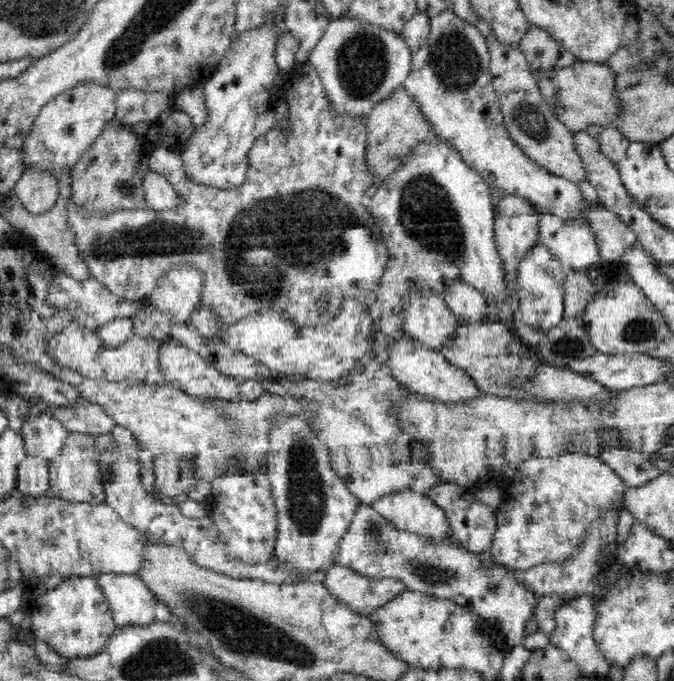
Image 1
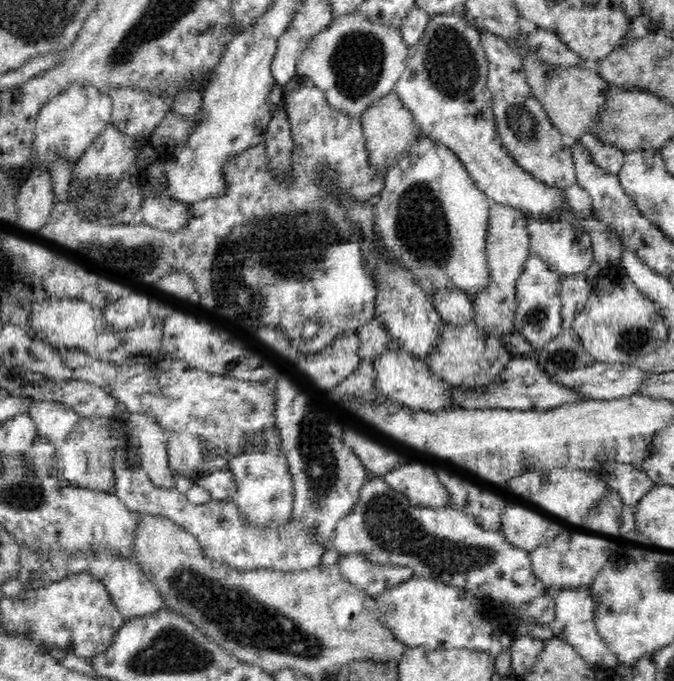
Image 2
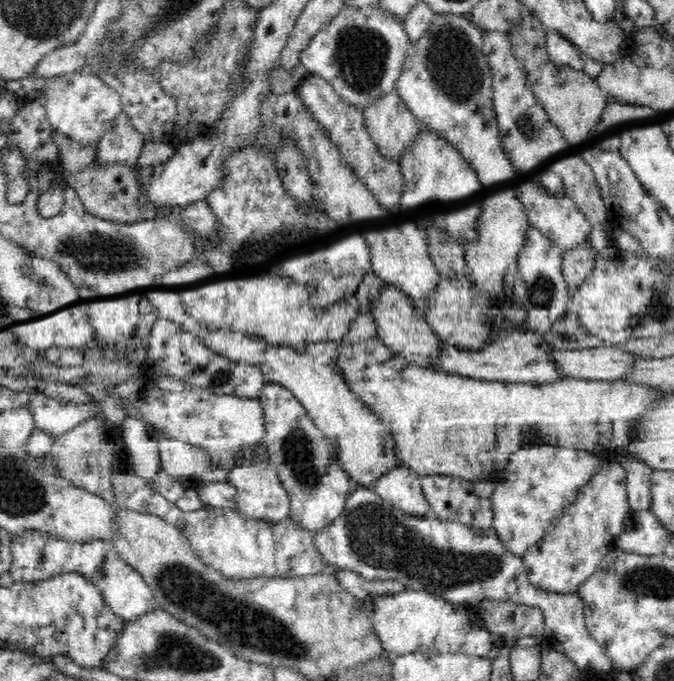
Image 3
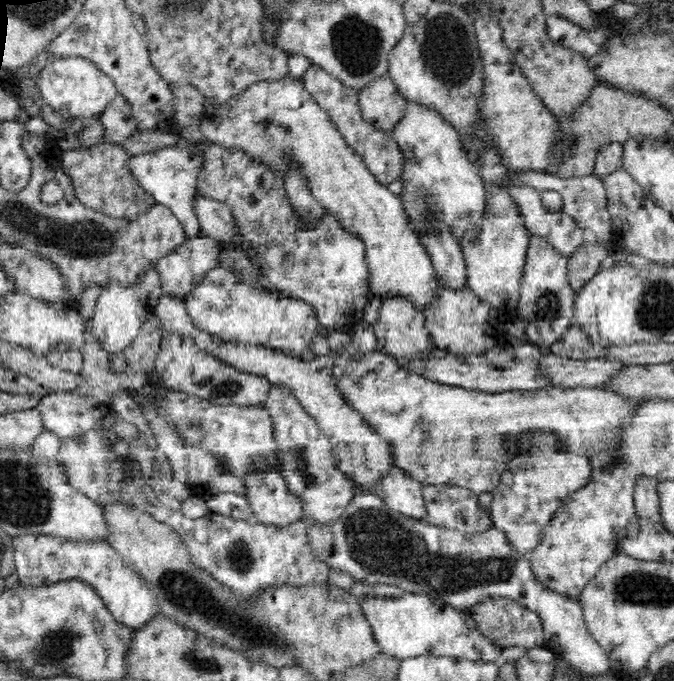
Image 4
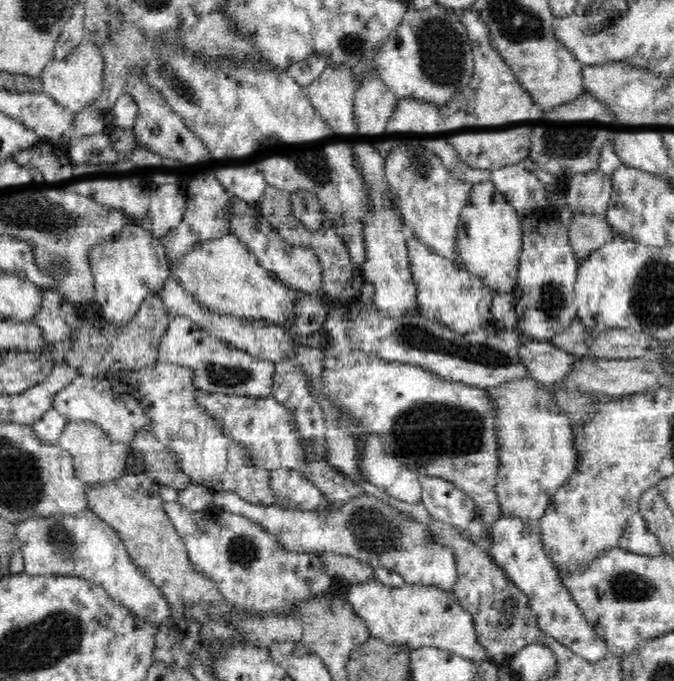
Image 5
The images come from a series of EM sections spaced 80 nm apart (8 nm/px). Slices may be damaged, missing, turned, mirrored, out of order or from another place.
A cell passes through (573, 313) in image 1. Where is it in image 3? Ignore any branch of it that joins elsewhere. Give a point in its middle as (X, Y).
(578, 264)

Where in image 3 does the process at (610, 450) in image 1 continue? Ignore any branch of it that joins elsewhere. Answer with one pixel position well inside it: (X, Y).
(638, 475)

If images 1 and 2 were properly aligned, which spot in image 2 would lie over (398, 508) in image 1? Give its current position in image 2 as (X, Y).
(409, 486)

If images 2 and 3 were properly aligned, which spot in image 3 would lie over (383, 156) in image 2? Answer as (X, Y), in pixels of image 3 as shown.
(394, 163)

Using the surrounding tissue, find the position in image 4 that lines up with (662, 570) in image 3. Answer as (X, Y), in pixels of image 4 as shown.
(664, 576)

